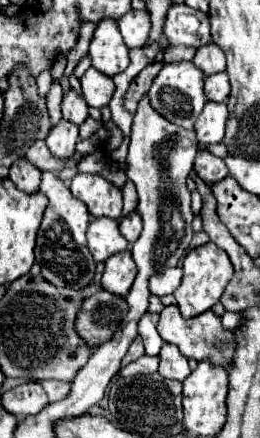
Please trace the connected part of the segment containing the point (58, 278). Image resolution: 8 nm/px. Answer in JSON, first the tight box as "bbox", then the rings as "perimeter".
{"bbox":[36,171,94,287],"perimeter":[[[42,171],[40,191],[48,197],[48,207],[36,239],[36,261],[42,267],[44,279],[56,287],[84,287],[94,279],[94,259],[86,247],[86,227],[90,223],[90,211],[86,203],[76,199],[70,189],[52,171]]]}

